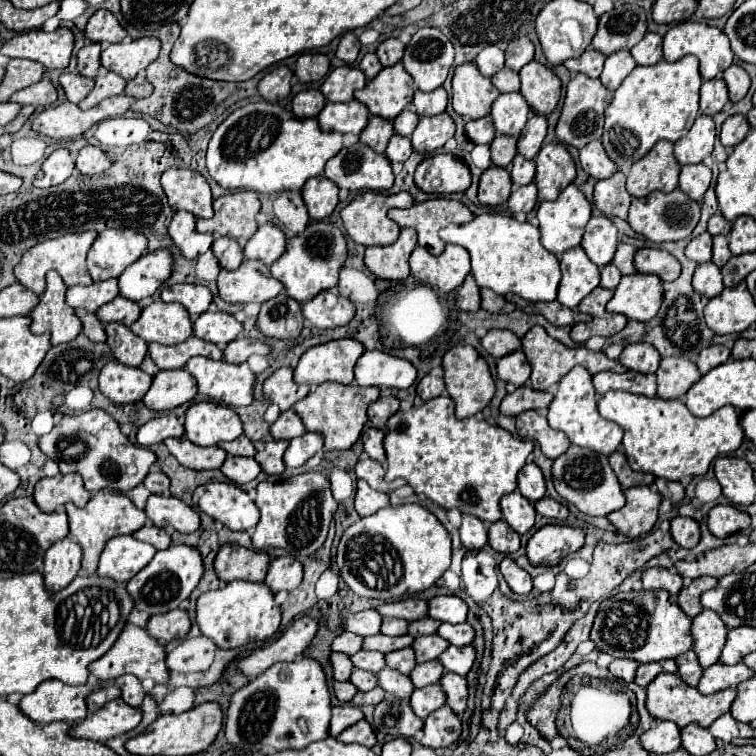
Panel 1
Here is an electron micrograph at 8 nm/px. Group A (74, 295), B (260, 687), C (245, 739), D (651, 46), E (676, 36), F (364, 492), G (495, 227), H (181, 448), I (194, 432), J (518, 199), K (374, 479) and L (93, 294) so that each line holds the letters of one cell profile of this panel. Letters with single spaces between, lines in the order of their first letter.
A L
B C
D
E
F
G
H
I
J
K

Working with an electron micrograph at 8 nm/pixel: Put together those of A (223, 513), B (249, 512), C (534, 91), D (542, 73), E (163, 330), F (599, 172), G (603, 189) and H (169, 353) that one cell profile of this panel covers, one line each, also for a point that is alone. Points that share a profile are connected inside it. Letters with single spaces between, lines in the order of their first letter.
A B
C D
E
F
G
H

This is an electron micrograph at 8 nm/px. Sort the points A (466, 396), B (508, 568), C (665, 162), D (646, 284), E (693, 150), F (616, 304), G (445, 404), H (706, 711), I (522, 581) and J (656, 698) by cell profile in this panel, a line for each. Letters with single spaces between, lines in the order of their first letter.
A
B I
C
D F
E
G
H J

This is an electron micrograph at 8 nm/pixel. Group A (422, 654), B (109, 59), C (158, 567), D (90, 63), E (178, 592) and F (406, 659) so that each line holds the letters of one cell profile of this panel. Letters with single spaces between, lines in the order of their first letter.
A
B
C E
D
F

